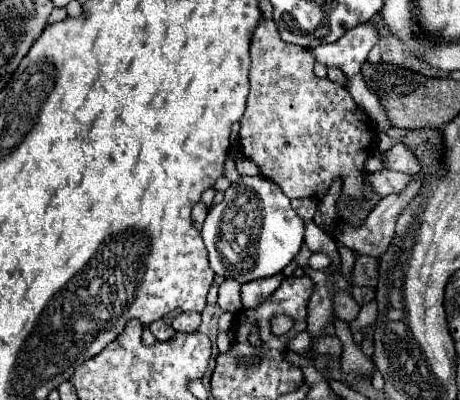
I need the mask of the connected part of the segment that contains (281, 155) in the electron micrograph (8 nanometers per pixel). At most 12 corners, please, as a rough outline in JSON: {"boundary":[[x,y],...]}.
{"boundary":[[272,20],[254,30],[242,154],[290,200],[364,210],[368,114]]}

